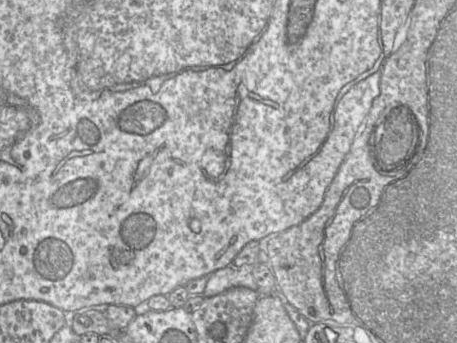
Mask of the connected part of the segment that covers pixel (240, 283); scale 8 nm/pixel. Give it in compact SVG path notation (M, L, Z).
M231 263L205 277L208 277L208 280L202 293L203 297L212 297L233 287L258 290L253 276L253 265L236 266Z

